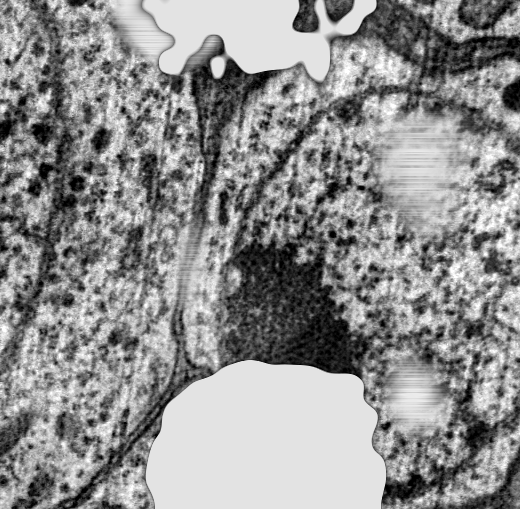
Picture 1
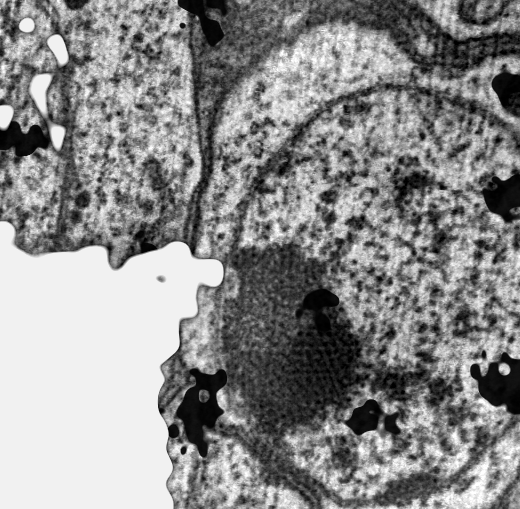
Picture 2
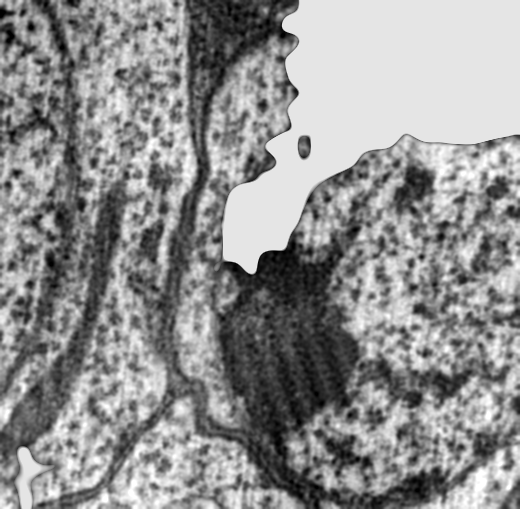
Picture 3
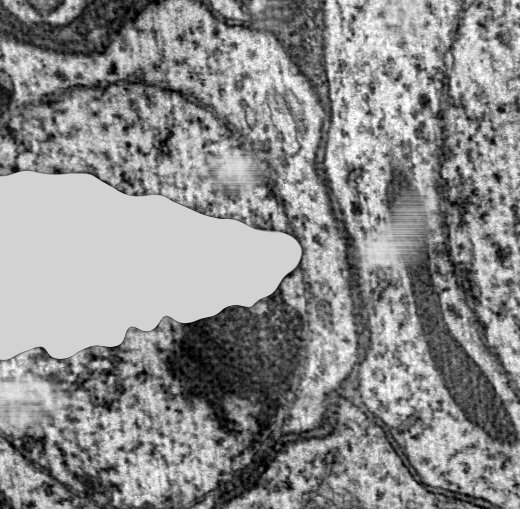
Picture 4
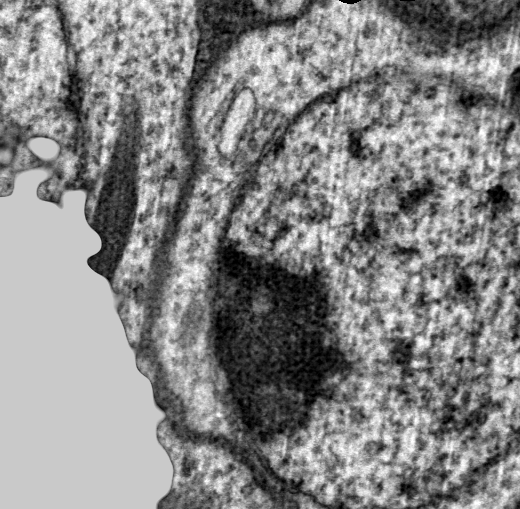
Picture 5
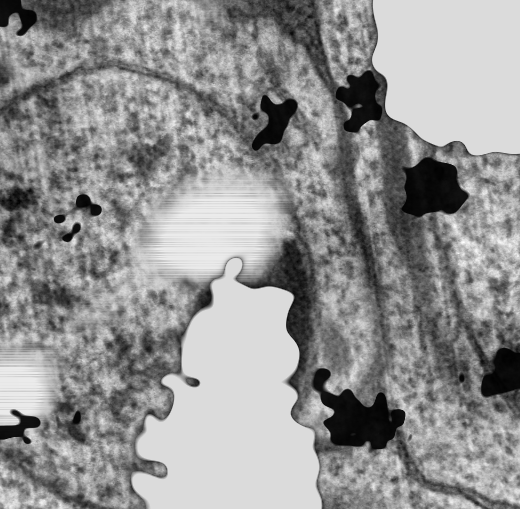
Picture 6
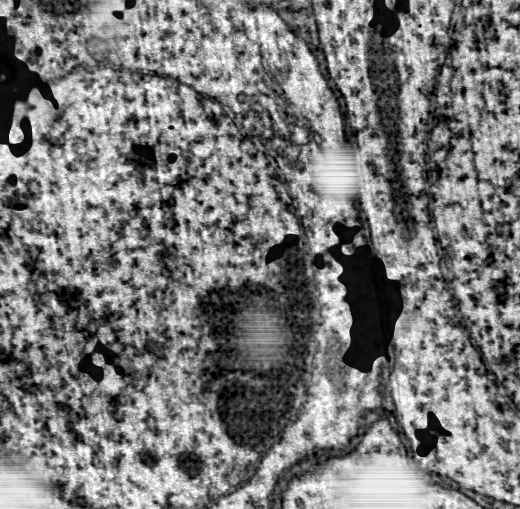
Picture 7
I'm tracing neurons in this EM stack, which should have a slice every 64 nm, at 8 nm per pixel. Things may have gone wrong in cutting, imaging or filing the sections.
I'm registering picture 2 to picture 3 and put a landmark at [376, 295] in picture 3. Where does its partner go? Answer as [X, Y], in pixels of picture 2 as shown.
[375, 297]

